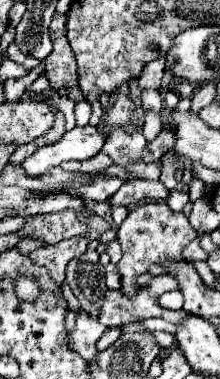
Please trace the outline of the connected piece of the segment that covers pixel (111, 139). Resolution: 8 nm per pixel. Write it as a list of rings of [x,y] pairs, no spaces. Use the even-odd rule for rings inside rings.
[[[117,126],[107,136],[103,144],[103,152],[109,154],[117,166],[129,166],[133,162],[143,160],[145,146],[147,146],[147,140],[141,128],[137,128],[137,132],[125,132],[123,126]]]

